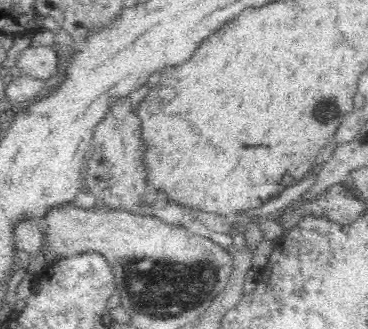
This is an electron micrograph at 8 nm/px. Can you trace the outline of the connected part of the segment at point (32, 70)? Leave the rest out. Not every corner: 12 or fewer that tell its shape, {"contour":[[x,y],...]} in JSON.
{"contour":[[29,46],[17,56],[22,74],[45,81],[57,73],[52,46]]}

